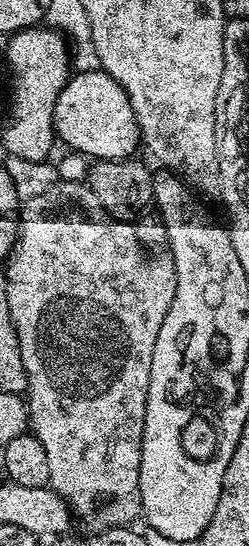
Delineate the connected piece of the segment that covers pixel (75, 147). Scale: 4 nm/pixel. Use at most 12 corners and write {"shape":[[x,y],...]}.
{"shape":[[103,70],[77,71],[54,130],[87,158],[140,148],[128,94]]}

